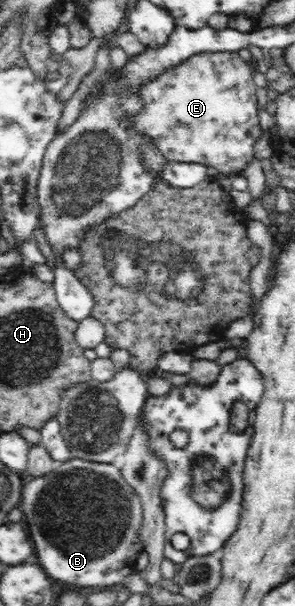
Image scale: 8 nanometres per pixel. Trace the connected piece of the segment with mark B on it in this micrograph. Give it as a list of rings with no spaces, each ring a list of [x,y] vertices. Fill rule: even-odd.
[[[72,459],[61,463],[52,472],[32,477],[23,485],[19,508],[25,512],[25,520],[37,548],[37,558],[51,578],[71,586],[83,586],[83,589],[101,590],[117,587],[125,576],[136,570],[137,557],[144,550],[138,534],[142,523],[142,506],[112,463],[95,464]]]

